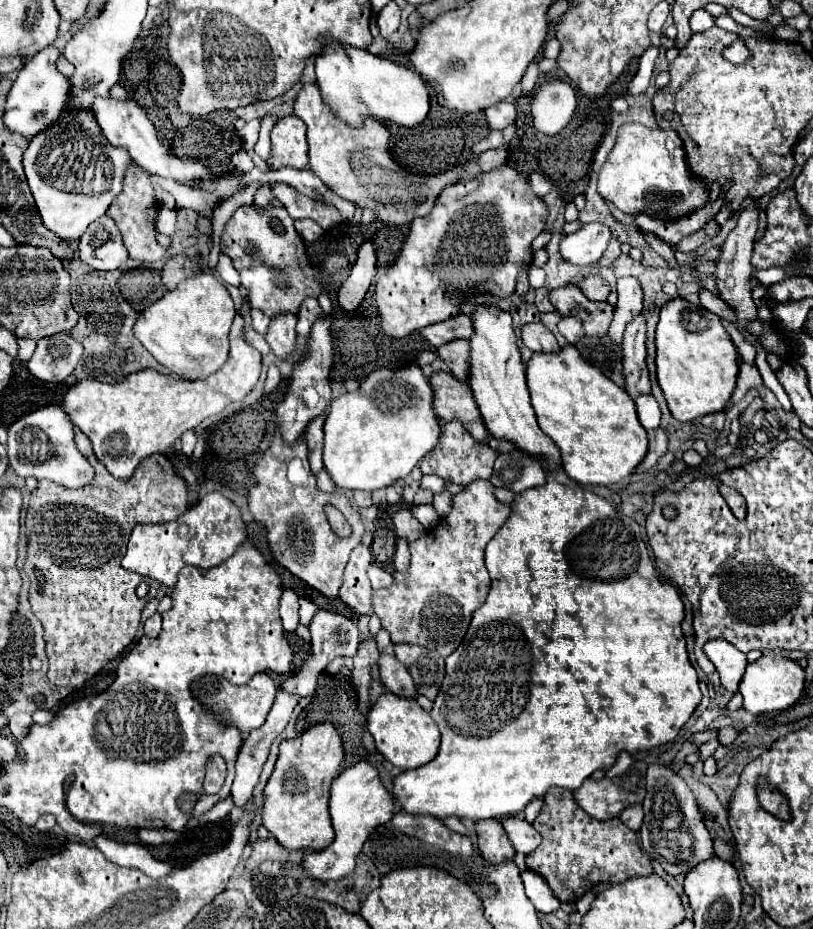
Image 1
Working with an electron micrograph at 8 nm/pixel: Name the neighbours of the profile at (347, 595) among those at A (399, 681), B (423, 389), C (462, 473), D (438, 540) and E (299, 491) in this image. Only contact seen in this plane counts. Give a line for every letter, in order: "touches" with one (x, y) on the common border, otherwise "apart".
A: apart
B: apart
C: apart
D: touches (371, 600)
E: touches (345, 568)

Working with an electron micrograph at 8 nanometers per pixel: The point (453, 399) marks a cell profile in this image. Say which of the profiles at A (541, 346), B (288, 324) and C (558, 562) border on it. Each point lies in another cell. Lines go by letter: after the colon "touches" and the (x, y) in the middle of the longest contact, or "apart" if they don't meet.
A: apart
B: apart
C: touches (478, 408)

